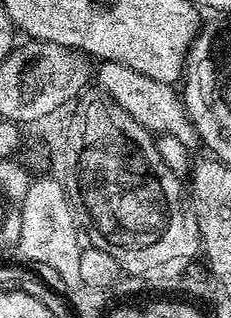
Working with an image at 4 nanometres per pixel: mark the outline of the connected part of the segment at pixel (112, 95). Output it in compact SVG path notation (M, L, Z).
M108 61L96 68L95 79L101 82L101 87L106 96L118 103L123 110L131 113L131 117L142 124L149 132L158 136L170 135L186 145L192 144L193 123L189 120L189 111L182 102L182 96L178 94L170 84L163 81L155 81L143 73L139 73L130 67L124 67L121 63L110 63Z

